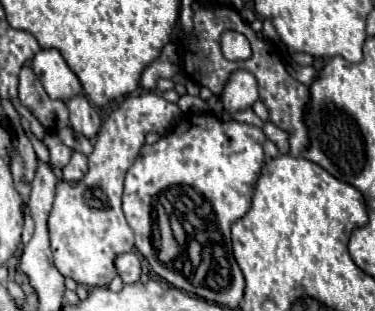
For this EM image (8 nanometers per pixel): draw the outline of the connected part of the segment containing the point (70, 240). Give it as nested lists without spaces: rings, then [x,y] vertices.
[[[145,92],[141,96],[127,96],[125,102],[115,112],[111,112],[111,116],[103,122],[103,126],[97,134],[97,142],[93,146],[93,154],[89,156],[89,172],[85,174],[85,178],[81,182],[65,182],[63,180],[57,184],[53,210],[49,214],[49,234],[51,234],[51,250],[53,250],[53,258],[55,258],[55,268],[63,276],[69,276],[77,284],[85,284],[89,288],[107,286],[117,276],[115,258],[119,254],[133,250],[133,230],[127,224],[123,210],[121,210],[125,172],[137,160],[141,146],[145,144],[145,136],[151,132],[155,132],[155,134],[169,132],[177,124],[179,118],[181,118],[181,108],[177,104],[167,102],[157,92]]]

